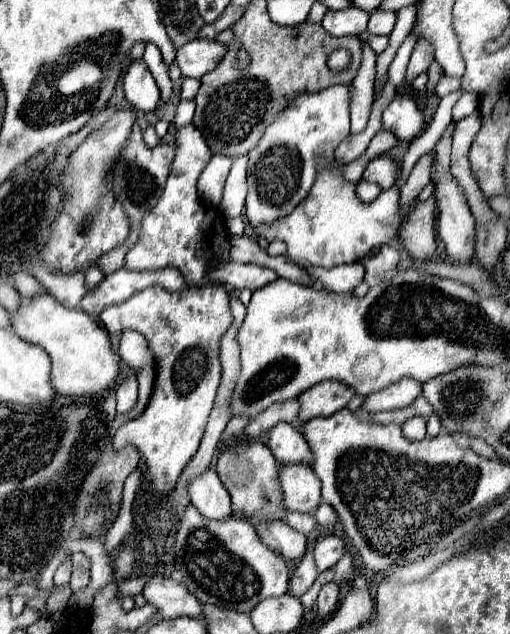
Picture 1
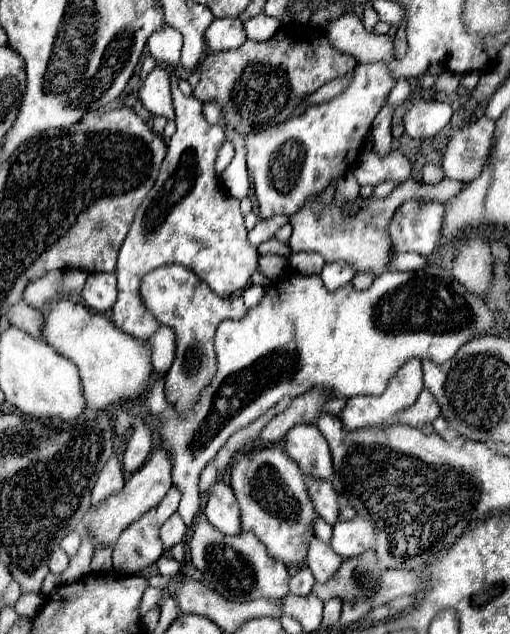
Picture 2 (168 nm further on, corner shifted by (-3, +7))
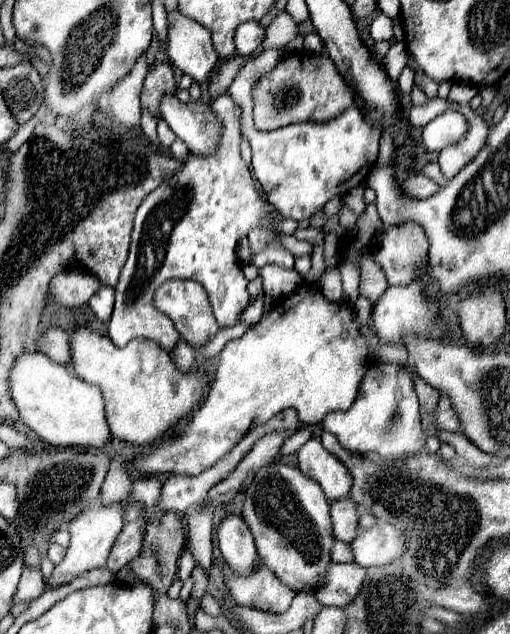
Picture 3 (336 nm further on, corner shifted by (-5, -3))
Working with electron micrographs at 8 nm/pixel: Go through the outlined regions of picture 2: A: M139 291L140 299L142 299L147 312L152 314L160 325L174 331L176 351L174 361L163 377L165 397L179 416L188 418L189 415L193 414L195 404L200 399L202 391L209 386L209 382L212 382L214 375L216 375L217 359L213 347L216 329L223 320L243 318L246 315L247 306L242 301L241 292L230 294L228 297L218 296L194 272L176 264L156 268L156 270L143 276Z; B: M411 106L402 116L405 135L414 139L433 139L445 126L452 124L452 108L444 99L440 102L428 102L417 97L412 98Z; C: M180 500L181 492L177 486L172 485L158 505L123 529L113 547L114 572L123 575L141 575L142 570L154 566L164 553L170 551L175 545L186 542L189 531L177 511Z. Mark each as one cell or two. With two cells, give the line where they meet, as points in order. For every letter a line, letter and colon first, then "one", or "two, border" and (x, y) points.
A: one
B: one
C: two, border (177, 511), (159, 529), (159, 539), (164, 552)

